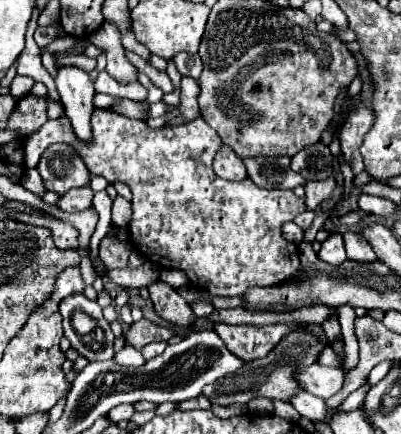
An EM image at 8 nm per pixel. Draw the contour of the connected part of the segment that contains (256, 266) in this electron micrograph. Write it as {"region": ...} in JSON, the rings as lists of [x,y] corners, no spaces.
{"region":[[[94,108],[91,127],[93,141],[85,145],[79,143],[73,131],[69,131],[67,119],[53,119],[43,123],[23,141],[25,167],[35,167],[41,153],[53,143],[65,141],[67,145],[71,145],[83,157],[87,169],[93,175],[103,175],[109,183],[121,181],[131,189],[133,219],[129,223],[129,237],[135,249],[159,267],[185,271],[193,287],[205,289],[211,295],[239,295],[249,287],[273,287],[297,277],[301,269],[297,245],[283,239],[281,225],[307,211],[305,199],[297,197],[293,191],[261,189],[251,179],[245,179],[241,183],[219,179],[213,171],[213,157],[221,145],[221,139],[217,131],[211,129],[201,117],[185,125],[151,129],[145,121],[131,121],[109,109]]]}

